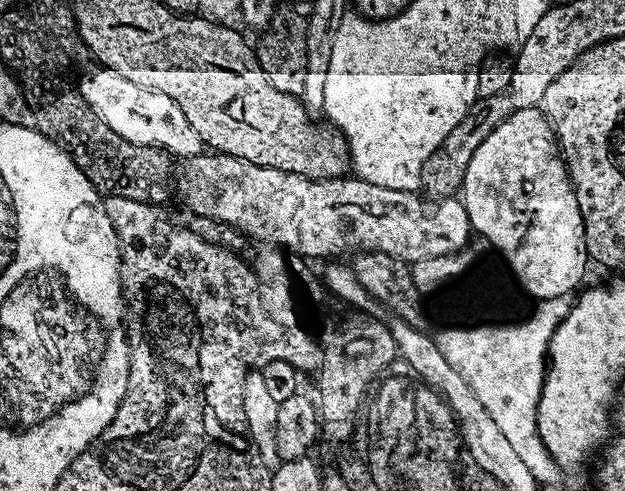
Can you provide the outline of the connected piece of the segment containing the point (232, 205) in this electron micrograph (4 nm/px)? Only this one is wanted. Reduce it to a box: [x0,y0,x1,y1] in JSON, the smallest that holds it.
[174,154,474,266]

